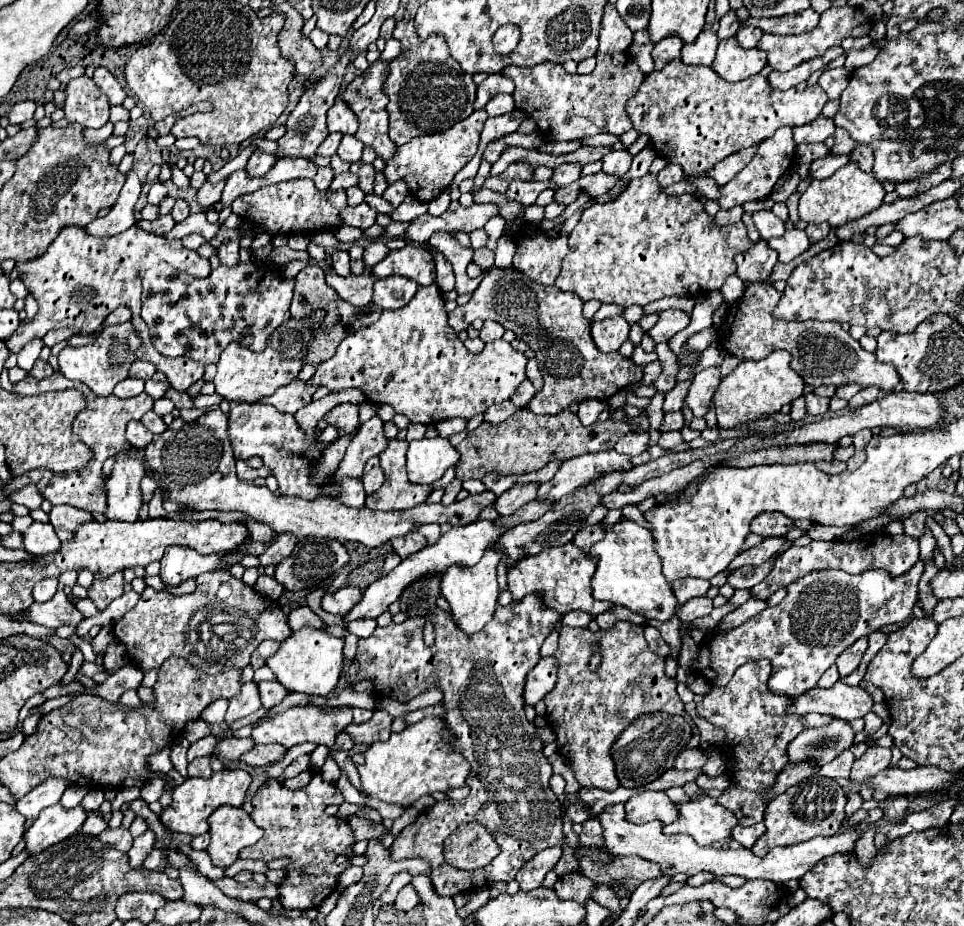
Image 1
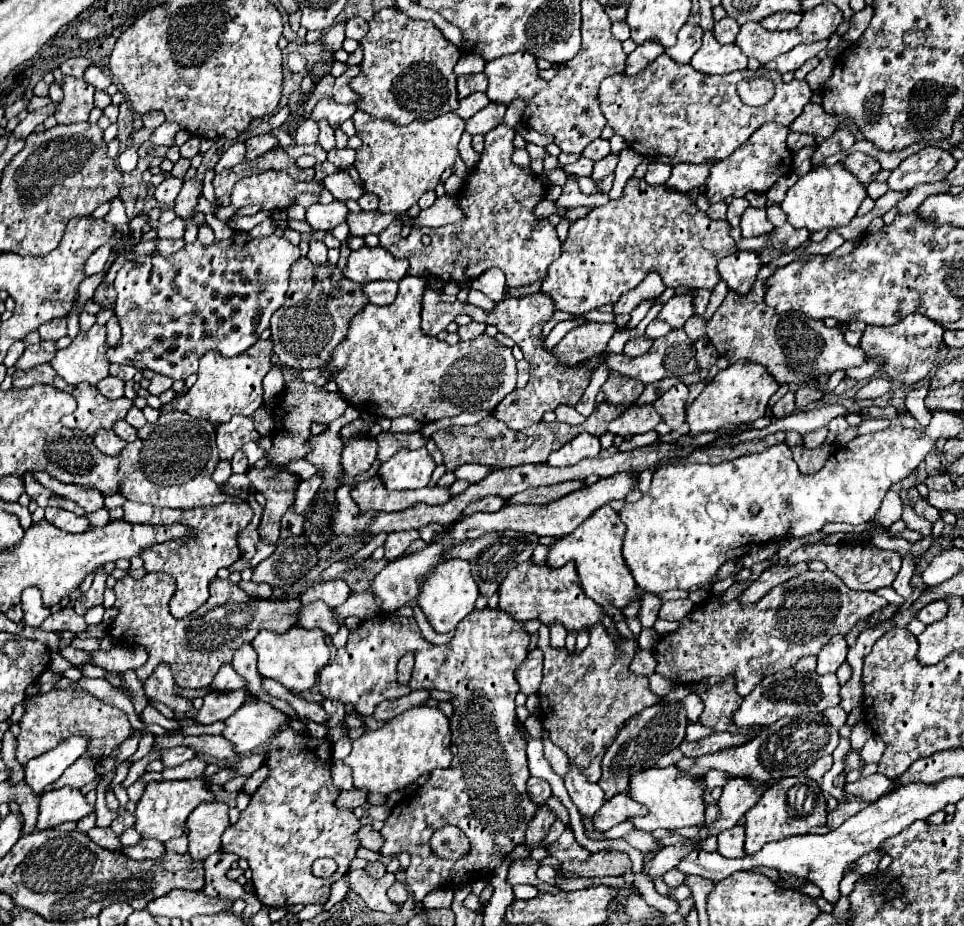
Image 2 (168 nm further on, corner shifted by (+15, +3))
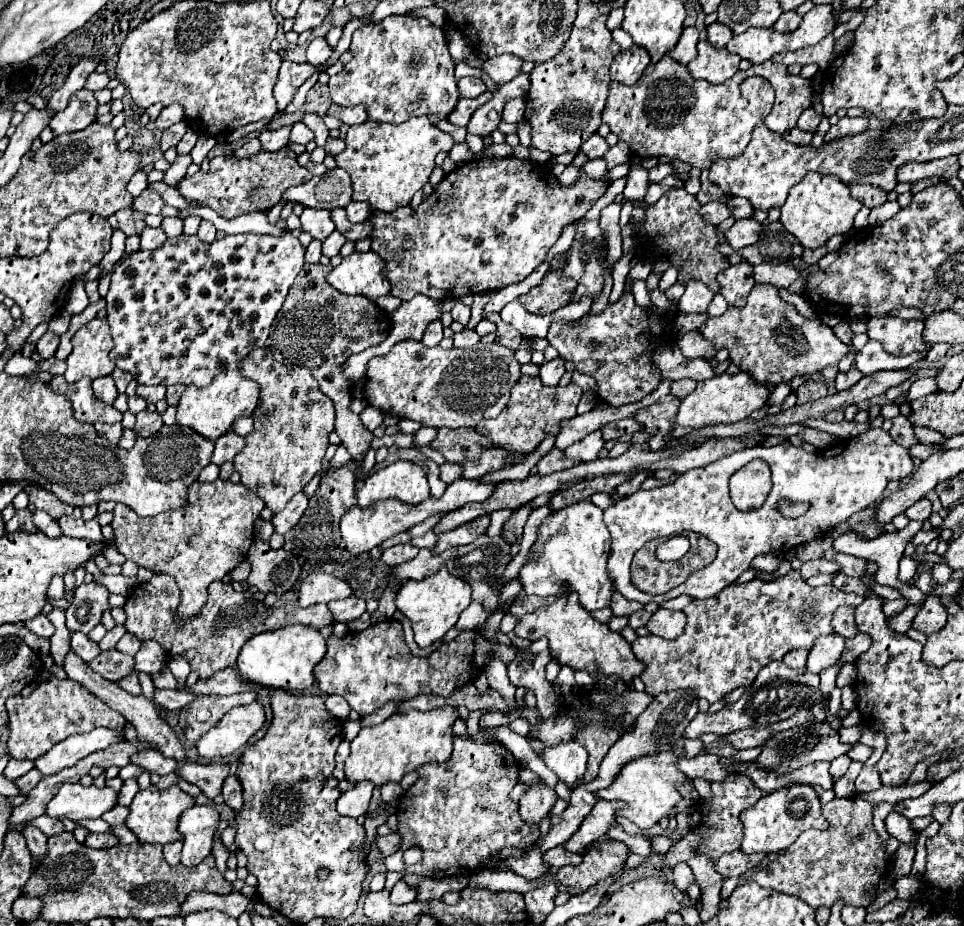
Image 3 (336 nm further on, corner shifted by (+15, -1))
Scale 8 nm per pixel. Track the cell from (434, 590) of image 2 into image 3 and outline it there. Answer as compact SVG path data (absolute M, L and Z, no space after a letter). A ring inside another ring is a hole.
M442 568L440 572L436 572L434 576L426 576L424 580L402 582L402 588L396 598L396 606L404 616L408 616L412 620L416 644L420 648L428 648L434 642L438 642L456 624L460 612L464 608L468 608L472 602L470 594L472 594L472 590L464 580L452 576L446 568Z

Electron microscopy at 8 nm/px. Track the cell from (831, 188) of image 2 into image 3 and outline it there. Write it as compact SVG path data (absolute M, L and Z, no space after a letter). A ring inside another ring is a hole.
M808 174L800 184L796 184L788 200L782 206L780 222L784 228L794 234L804 248L818 248L824 246L828 238L834 234L846 234L852 228L854 216L862 208L860 200L852 198L848 192L848 184L844 184L838 176L824 176L824 174Z

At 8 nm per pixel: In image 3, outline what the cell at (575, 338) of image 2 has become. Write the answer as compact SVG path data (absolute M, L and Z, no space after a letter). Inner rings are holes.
M558 356L550 362L544 362L540 366L540 376L542 376L542 384L546 386L556 386L560 382L560 376L564 374L564 360Z

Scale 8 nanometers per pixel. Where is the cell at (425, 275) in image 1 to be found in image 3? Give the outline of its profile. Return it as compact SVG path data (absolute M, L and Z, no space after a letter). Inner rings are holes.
M354 252L328 274L328 282L344 294L362 294L376 300L390 292L390 282L384 276L384 260L376 252Z

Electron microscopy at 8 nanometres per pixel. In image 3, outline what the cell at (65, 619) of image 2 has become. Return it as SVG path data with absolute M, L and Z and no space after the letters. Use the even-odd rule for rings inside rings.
M72 632L72 650L74 654L78 654L84 662L94 660L100 654L100 648L96 642L92 642L84 632Z

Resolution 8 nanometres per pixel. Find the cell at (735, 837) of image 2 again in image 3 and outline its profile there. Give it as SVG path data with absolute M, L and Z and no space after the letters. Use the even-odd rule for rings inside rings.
M734 850L734 852L728 852L728 854L722 854L716 862L716 870L722 874L722 876L740 876L744 874L746 870L758 866L762 862L762 854L744 854L742 850Z

